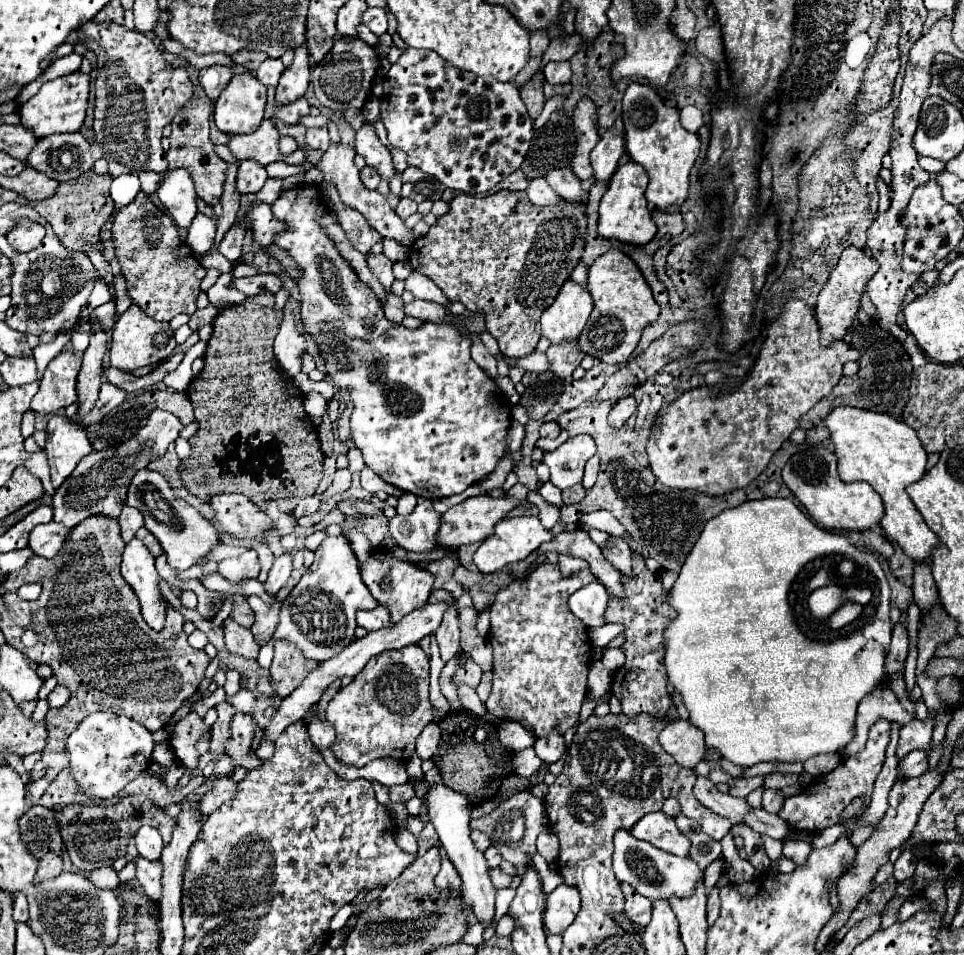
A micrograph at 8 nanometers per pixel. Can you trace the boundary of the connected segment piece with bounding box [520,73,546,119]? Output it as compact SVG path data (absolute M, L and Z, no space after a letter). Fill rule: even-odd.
M536 73L536 75L532 77L532 81L530 81L526 87L520 89L522 101L526 103L528 113L530 113L532 119L536 119L536 117L540 115L540 111L542 111L542 107L544 107L544 103L546 103L542 85L544 85L544 83L542 83L542 73Z

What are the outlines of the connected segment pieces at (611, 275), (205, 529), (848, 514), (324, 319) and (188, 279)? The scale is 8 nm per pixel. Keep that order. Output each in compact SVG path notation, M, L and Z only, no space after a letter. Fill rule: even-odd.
M618 249L606 251L588 269L588 291L594 297L594 311L580 337L580 347L586 355L604 363L626 363L636 349L642 329L654 323L660 315L660 307L652 297L652 289L644 281L636 263Z
M148 469L138 471L128 489L126 505L136 507L144 515L146 529L160 541L164 553L168 555L168 563L174 569L184 571L194 565L206 565L206 555L220 543L220 531L198 509L176 497L160 473Z
M808 447L794 453L782 469L782 479L814 521L828 529L866 531L880 523L884 503L868 483L844 483L836 471L836 453L828 447Z
M302 185L302 187L296 187L292 191L284 191L276 199L276 203L272 205L274 215L288 225L288 231L284 231L284 233L280 233L276 237L276 245L278 247L284 247L294 257L294 261L298 263L298 267L304 271L304 277L298 279L298 289L300 289L300 295L302 295L302 325L304 325L306 333L310 333L316 339L316 343L318 343L318 347L322 351L322 357L324 357L326 369L328 369L328 381L336 383L338 387L348 389L348 393L350 393L350 397L354 401L354 413L352 413L352 419L350 419L352 439L354 439L356 447L364 453L366 465L370 469L374 469L384 479L384 483L394 485L398 489L402 489L404 493L412 493L416 497L424 497L424 499L432 499L432 501L434 499L442 499L442 497L450 497L450 495L456 495L456 493L462 493L466 487L474 485L476 481L484 479L490 471L494 471L496 465L498 465L498 461L506 455L506 449L508 449L506 435L508 435L508 429L510 429L510 423L512 423L512 407L510 407L510 401L506 399L504 393L500 393L500 387L494 383L494 379L490 379L472 361L472 357L470 357L470 339L468 337L462 337L452 323L426 323L426 325L422 325L418 329L406 329L402 325L390 323L384 317L384 311L382 311L376 295L372 293L372 289L368 289L368 285L364 285L354 275L354 271L350 269L350 265L346 265L346 261L336 251L334 241L330 241L328 235L318 225L324 209L326 209L326 205L324 205L322 193L314 185Z
M138 193L136 199L120 209L112 227L116 257L128 283L128 293L138 307L142 307L154 321L170 321L178 313L192 315L196 311L196 299L200 295L200 283L206 277L206 269L198 263L192 249L182 243L178 227L164 211L160 211L146 193Z

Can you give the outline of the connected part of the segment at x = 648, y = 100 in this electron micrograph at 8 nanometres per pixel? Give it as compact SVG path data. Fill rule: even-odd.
M630 83L624 93L622 105L622 119L624 119L624 139L628 155L644 165L648 171L650 183L646 189L646 199L660 211L676 211L686 201L690 191L690 169L698 157L698 135L686 131L680 125L678 109L666 107L662 97L656 93L654 87L642 83Z

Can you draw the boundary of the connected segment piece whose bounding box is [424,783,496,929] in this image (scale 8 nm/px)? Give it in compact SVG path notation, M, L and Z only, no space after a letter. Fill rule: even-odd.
M428 785L426 797L424 797L428 811L430 811L430 821L436 827L438 835L440 835L440 843L446 849L450 861L454 861L454 867L462 879L462 899L464 903L468 903L468 907L472 909L472 913L476 915L476 919L486 927L490 927L490 923L494 921L494 913L496 913L496 889L492 887L490 881L490 873L488 873L488 863L484 859L484 855L472 845L470 841L470 811L472 805L468 803L468 799L462 793L456 793L454 789L446 787L446 785Z

